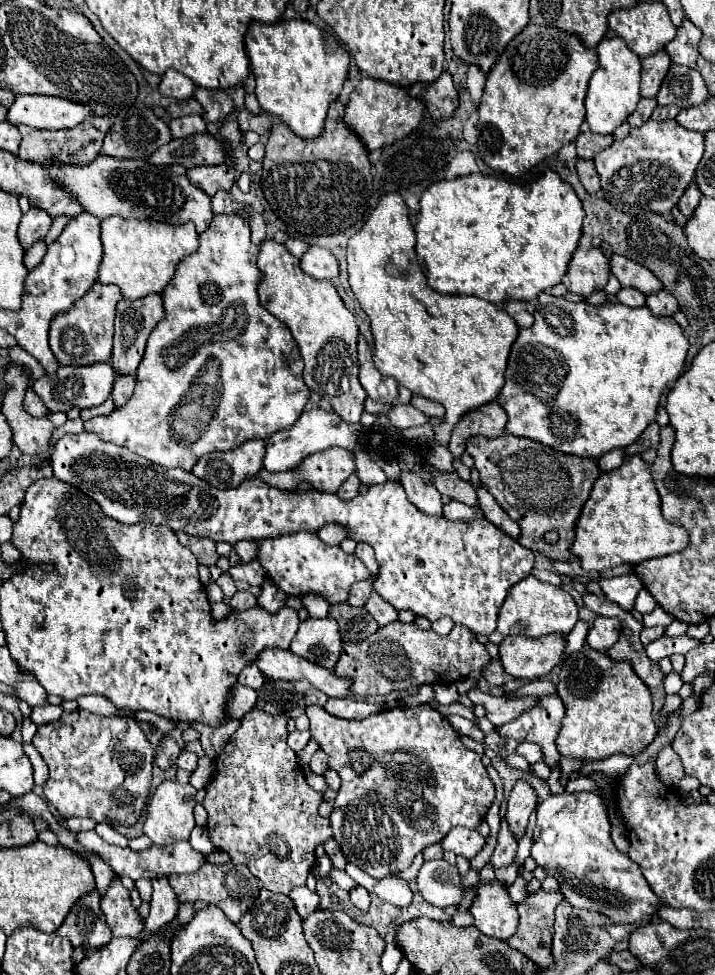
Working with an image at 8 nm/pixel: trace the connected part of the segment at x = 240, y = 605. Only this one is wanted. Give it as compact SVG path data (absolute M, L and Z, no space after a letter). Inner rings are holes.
M237 591L237 593L231 597L231 609L233 609L233 611L245 611L245 609L255 607L255 605L257 605L257 597L251 595L251 593Z

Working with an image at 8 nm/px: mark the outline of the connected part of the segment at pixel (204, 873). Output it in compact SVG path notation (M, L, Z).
M227 861L223 865L203 863L195 873L171 875L169 883L175 889L175 893L181 899L181 903L185 903L185 901L189 901L189 903L201 901L205 905L217 905L219 909L225 911L225 915L233 923L237 923L245 915L245 911L253 905L253 901L259 897L257 879L251 875L251 871L247 869L247 865L235 865L231 861Z

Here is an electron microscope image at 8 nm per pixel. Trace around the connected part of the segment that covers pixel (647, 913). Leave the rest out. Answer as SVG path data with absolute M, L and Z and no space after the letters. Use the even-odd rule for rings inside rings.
M561 793L549 795L545 801L539 803L539 817L537 829L533 833L533 847L531 857L537 861L539 867L547 869L547 875L555 877L561 885L563 897L579 907L599 911L611 917L615 923L643 923L649 917L655 917L655 909L659 907L659 899L647 885L645 877L639 873L639 867L629 861L627 855L619 853L611 841L611 823L607 817L605 801L595 793Z

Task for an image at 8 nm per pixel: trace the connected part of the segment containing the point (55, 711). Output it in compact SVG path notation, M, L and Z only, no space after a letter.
M43 703L41 707L33 709L31 713L31 721L35 725L43 725L43 723L49 723L49 721L55 721L63 715L63 709L59 705L49 705L49 703Z

